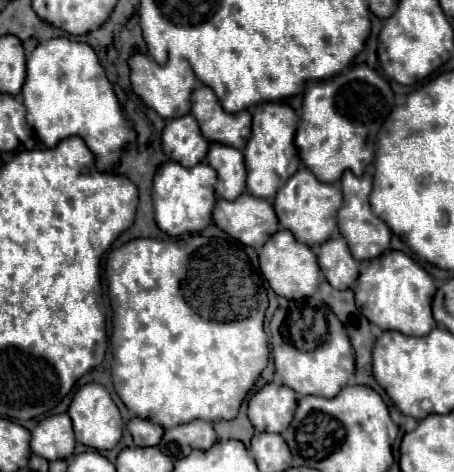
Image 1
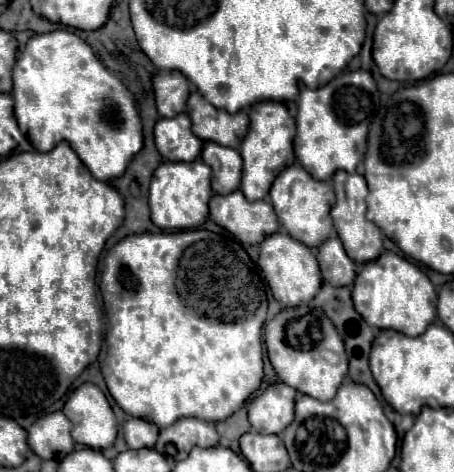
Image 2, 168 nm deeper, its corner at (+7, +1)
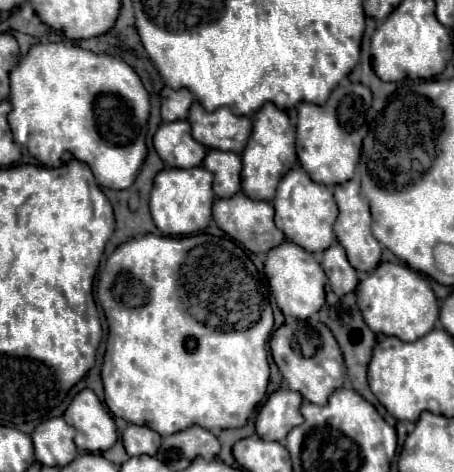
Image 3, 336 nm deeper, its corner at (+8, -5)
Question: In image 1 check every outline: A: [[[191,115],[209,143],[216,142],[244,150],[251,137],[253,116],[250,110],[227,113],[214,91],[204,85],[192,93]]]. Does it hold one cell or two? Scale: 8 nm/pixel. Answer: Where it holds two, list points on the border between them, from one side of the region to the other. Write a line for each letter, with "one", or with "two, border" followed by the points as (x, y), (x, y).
A: one

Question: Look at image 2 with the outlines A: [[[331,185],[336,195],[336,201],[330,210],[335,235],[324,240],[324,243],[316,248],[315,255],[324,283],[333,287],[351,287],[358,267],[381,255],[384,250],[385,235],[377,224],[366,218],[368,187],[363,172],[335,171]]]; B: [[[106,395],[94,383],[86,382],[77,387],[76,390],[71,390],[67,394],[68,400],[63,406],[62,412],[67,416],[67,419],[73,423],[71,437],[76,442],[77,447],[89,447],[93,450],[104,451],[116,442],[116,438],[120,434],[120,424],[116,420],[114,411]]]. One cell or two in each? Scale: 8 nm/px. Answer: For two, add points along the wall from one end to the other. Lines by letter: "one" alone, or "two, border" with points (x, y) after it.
A: two, border (334, 235), (339, 238), (344, 251), (358, 266)
B: one

